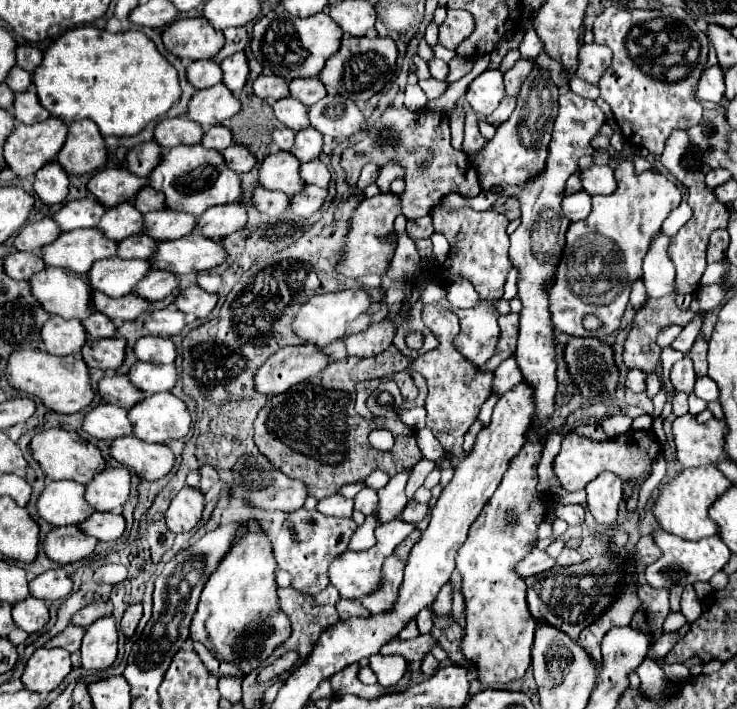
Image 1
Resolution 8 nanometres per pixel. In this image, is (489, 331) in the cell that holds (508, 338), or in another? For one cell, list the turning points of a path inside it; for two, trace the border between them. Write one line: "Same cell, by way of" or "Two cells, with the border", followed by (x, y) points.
Two cells, with the border (483, 366), (491, 357), (495, 356), (496, 348), (498, 348), (499, 337), (501, 336), (500, 314)

